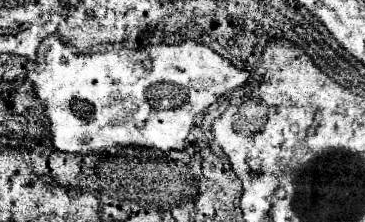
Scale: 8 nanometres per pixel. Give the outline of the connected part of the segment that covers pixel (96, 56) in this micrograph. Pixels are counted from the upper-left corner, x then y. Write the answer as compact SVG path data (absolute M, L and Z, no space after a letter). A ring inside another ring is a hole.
M52 35L41 43L36 66L37 69L29 70L26 75L46 109L46 117L50 119L54 147L66 153L100 153L112 147L130 145L182 151L186 147L188 131L194 125L194 117L216 103L228 87L242 87L250 77L250 71L236 67L232 61L220 57L208 45L198 41L72 55L71 48L60 41L58 35Z

